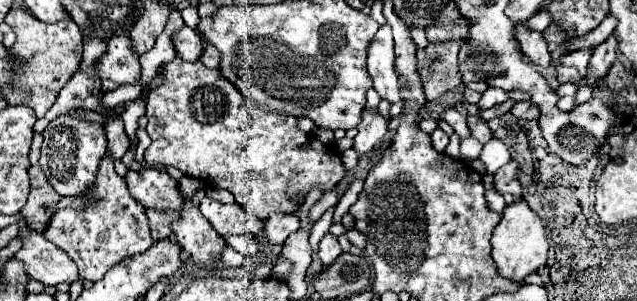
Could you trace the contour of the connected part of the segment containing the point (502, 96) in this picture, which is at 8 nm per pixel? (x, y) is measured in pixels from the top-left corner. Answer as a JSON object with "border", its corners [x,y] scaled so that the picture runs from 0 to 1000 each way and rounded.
{"border":[[[768,289],[758,316],[755,316],[755,336],[749,336],[749,355],[752,362],[771,362],[783,342],[790,342],[796,329],[796,309],[790,296],[780,296],[780,289]]]}

